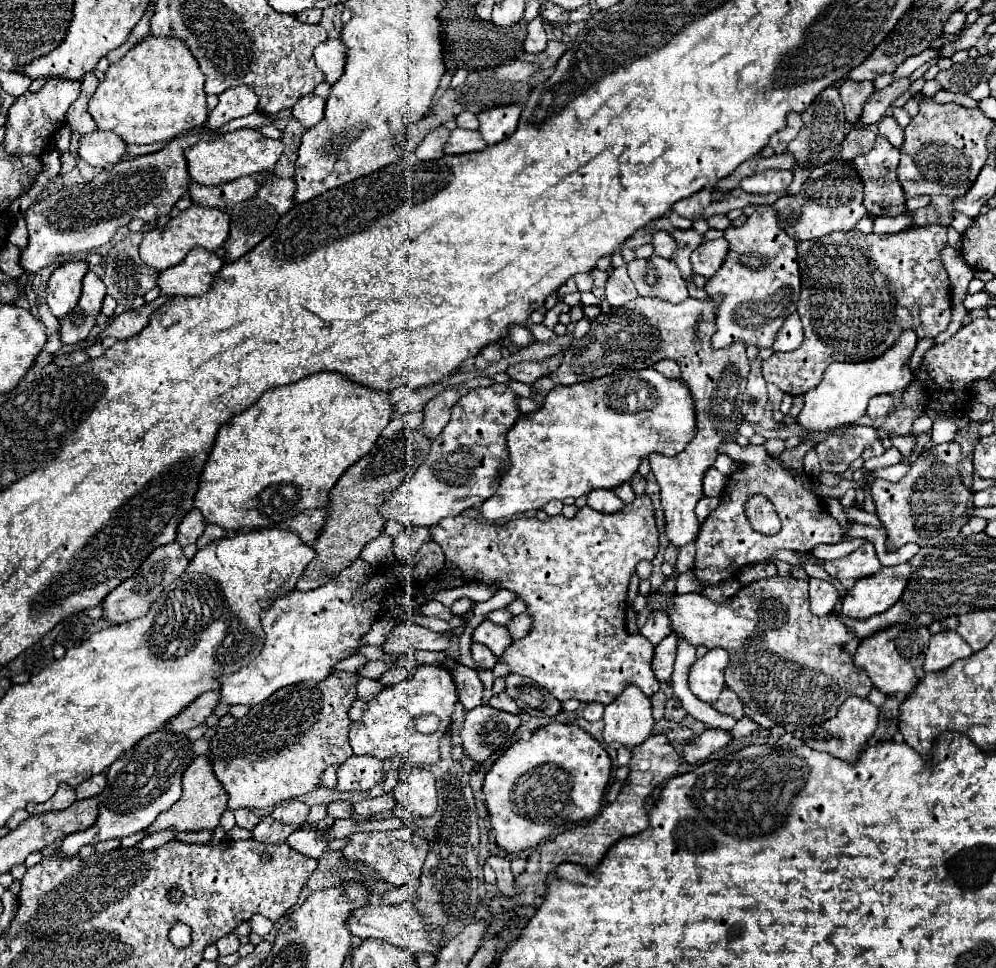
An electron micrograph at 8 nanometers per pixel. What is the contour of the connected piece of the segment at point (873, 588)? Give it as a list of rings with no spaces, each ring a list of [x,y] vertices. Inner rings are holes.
[[[908,562],[892,568],[880,568],[876,574],[860,578],[842,598],[842,614],[854,620],[866,620],[882,614],[898,602],[910,576]]]

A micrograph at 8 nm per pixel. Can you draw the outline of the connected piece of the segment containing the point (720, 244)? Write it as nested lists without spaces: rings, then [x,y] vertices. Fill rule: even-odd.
[[[724,238],[704,242],[702,246],[698,246],[692,252],[692,268],[694,268],[694,274],[702,274],[706,278],[714,276],[716,270],[722,266],[726,254],[728,254],[728,242]]]

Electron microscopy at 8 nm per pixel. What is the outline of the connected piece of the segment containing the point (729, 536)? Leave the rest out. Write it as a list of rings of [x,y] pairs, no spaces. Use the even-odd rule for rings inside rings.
[[[724,442],[720,444],[718,452],[728,454],[740,466],[734,474],[728,476],[728,484],[720,496],[718,508],[712,512],[712,516],[706,518],[696,538],[694,574],[698,574],[698,580],[702,584],[706,586],[718,584],[734,576],[742,566],[768,560],[774,552],[782,548],[808,554],[818,544],[840,542],[842,538],[840,524],[828,514],[820,496],[814,490],[814,482],[810,482],[812,478],[804,478],[804,472],[792,474],[780,462],[780,458],[770,456],[764,446],[752,446],[752,444],[738,446],[736,442]],[[752,494],[764,494],[776,506],[776,514],[782,520],[782,530],[778,534],[766,536],[766,534],[756,532],[750,526],[744,514],[744,504],[746,504],[746,498]]]

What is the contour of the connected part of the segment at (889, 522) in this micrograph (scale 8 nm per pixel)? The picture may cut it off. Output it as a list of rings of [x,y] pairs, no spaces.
[[[946,442],[926,454],[920,452],[918,460],[900,482],[892,484],[888,480],[874,480],[872,498],[876,506],[876,516],[888,532],[888,552],[894,552],[908,542],[918,544],[926,538],[934,538],[940,532],[948,530],[950,524],[962,516],[972,494],[960,484],[960,480],[956,480],[960,472],[960,458],[960,446],[956,442]]]

